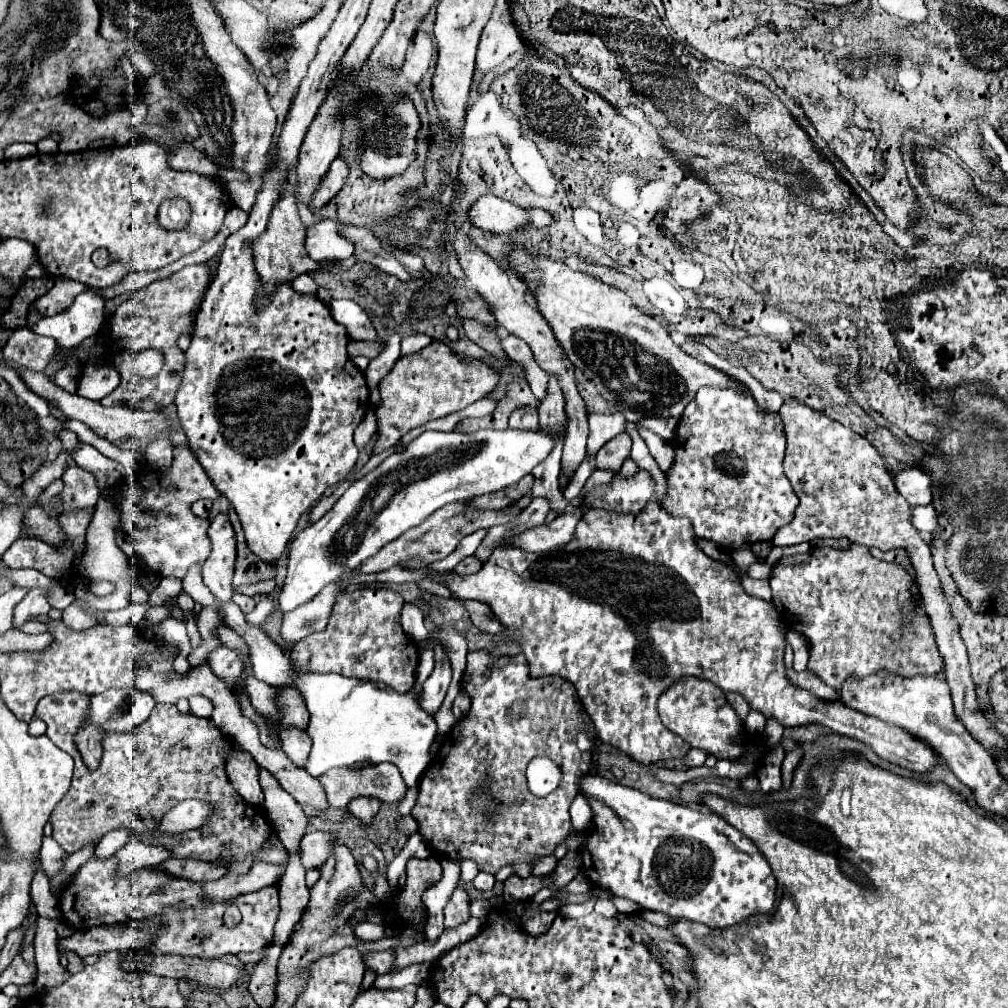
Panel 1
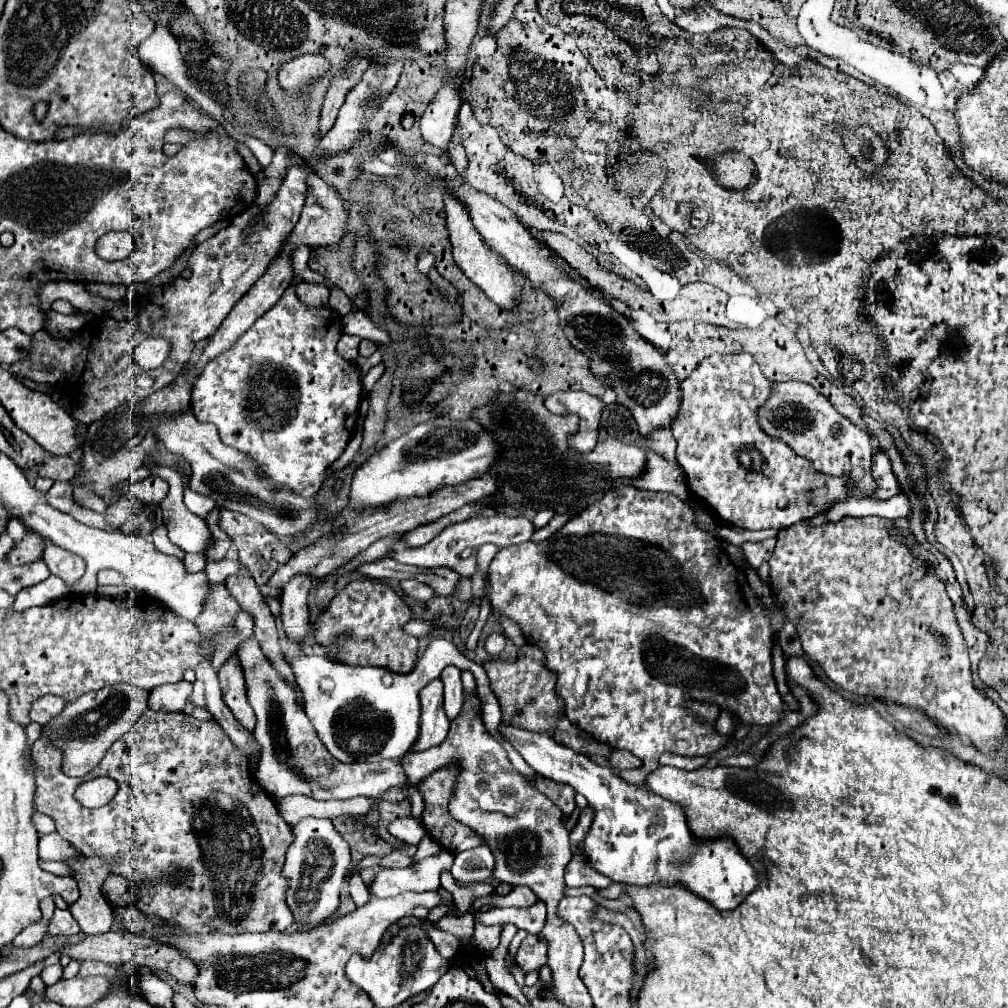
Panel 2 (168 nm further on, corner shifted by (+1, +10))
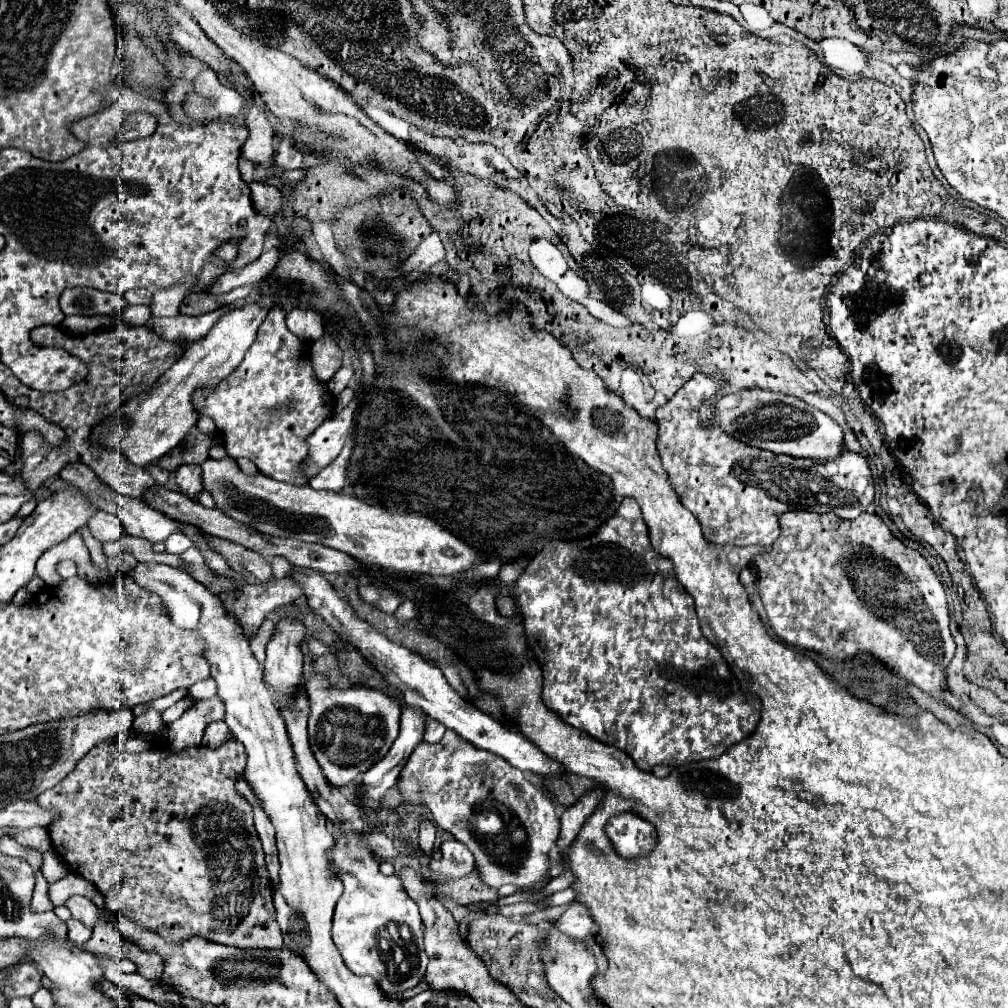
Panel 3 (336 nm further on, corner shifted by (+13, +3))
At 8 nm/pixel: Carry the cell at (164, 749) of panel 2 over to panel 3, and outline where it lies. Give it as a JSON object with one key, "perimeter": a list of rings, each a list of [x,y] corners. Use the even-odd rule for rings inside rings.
{"perimeter":[[[234,738],[226,742],[222,748],[196,746],[196,748],[178,752],[176,756],[174,754],[160,756],[158,750],[148,750],[142,754],[124,754],[124,752],[118,752],[112,746],[112,742],[100,742],[94,750],[90,750],[76,764],[76,768],[58,786],[40,794],[36,798],[36,804],[40,804],[42,808],[58,810],[60,818],[48,826],[54,850],[66,860],[66,864],[70,866],[74,874],[84,876],[98,888],[98,892],[104,896],[104,906],[116,916],[128,916],[128,920],[132,920],[134,924],[140,924],[144,930],[156,932],[168,942],[184,942],[190,936],[202,936],[206,940],[212,940],[224,946],[242,948],[242,950],[256,950],[256,948],[274,950],[274,948],[282,948],[284,940],[282,940],[282,932],[274,916],[270,878],[268,878],[268,870],[264,862],[264,852],[262,852],[260,838],[256,836],[256,828],[252,820],[252,806],[248,804],[248,800],[244,800],[244,796],[236,792],[236,776],[242,774],[244,764],[246,764],[244,746]]]}

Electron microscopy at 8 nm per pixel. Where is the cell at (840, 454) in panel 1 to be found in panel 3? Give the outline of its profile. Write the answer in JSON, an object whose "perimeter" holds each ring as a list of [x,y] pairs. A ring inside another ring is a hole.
{"perimeter":[[[740,390],[722,396],[716,404],[716,414],[708,426],[720,426],[728,436],[742,440],[748,446],[780,452],[788,456],[802,456],[812,460],[830,460],[844,450],[840,426],[824,412],[808,406],[806,402],[772,390]]]}

